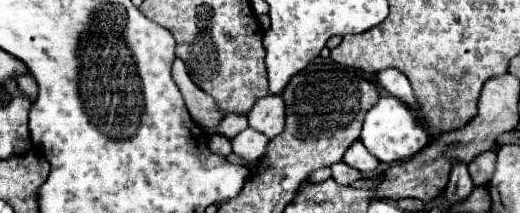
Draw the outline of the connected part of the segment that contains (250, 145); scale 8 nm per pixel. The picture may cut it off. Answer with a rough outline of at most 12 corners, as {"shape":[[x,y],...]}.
{"shape":[[244,129],[232,139],[232,153],[252,165],[264,155],[268,137]]}

